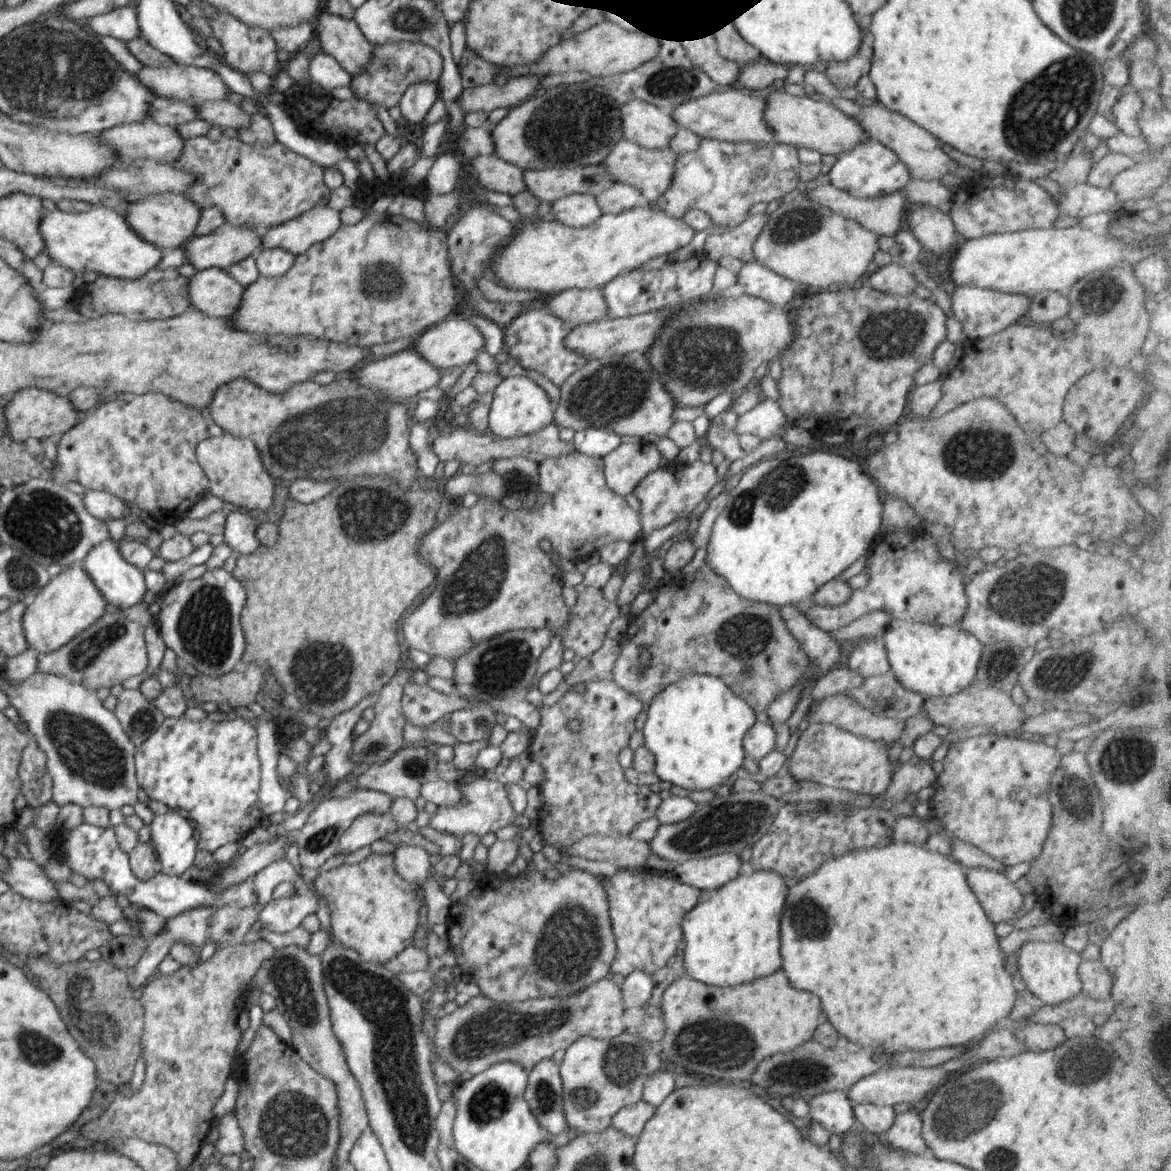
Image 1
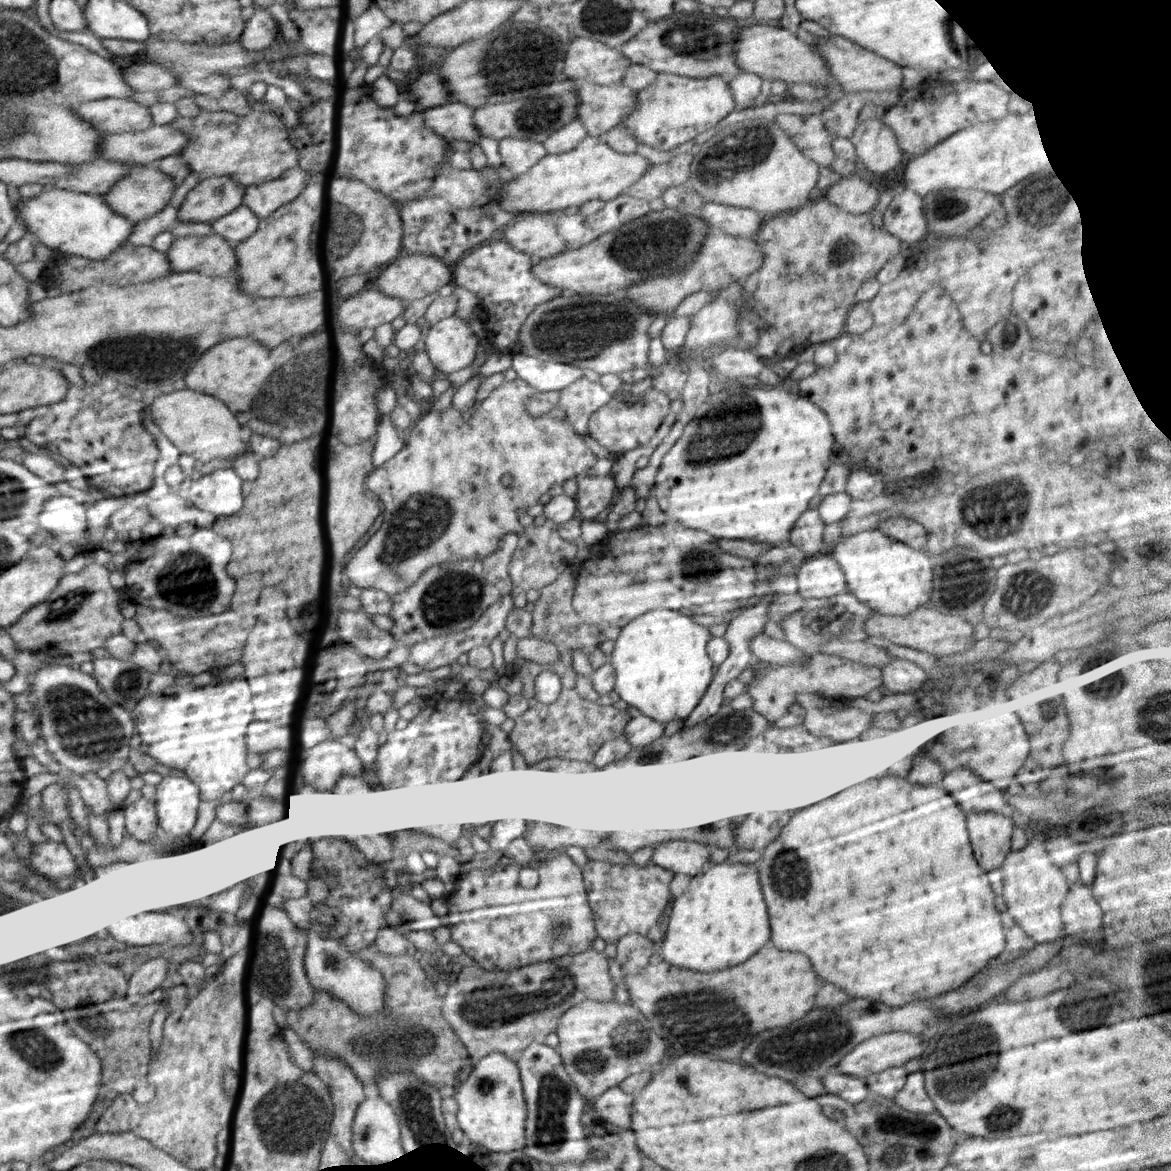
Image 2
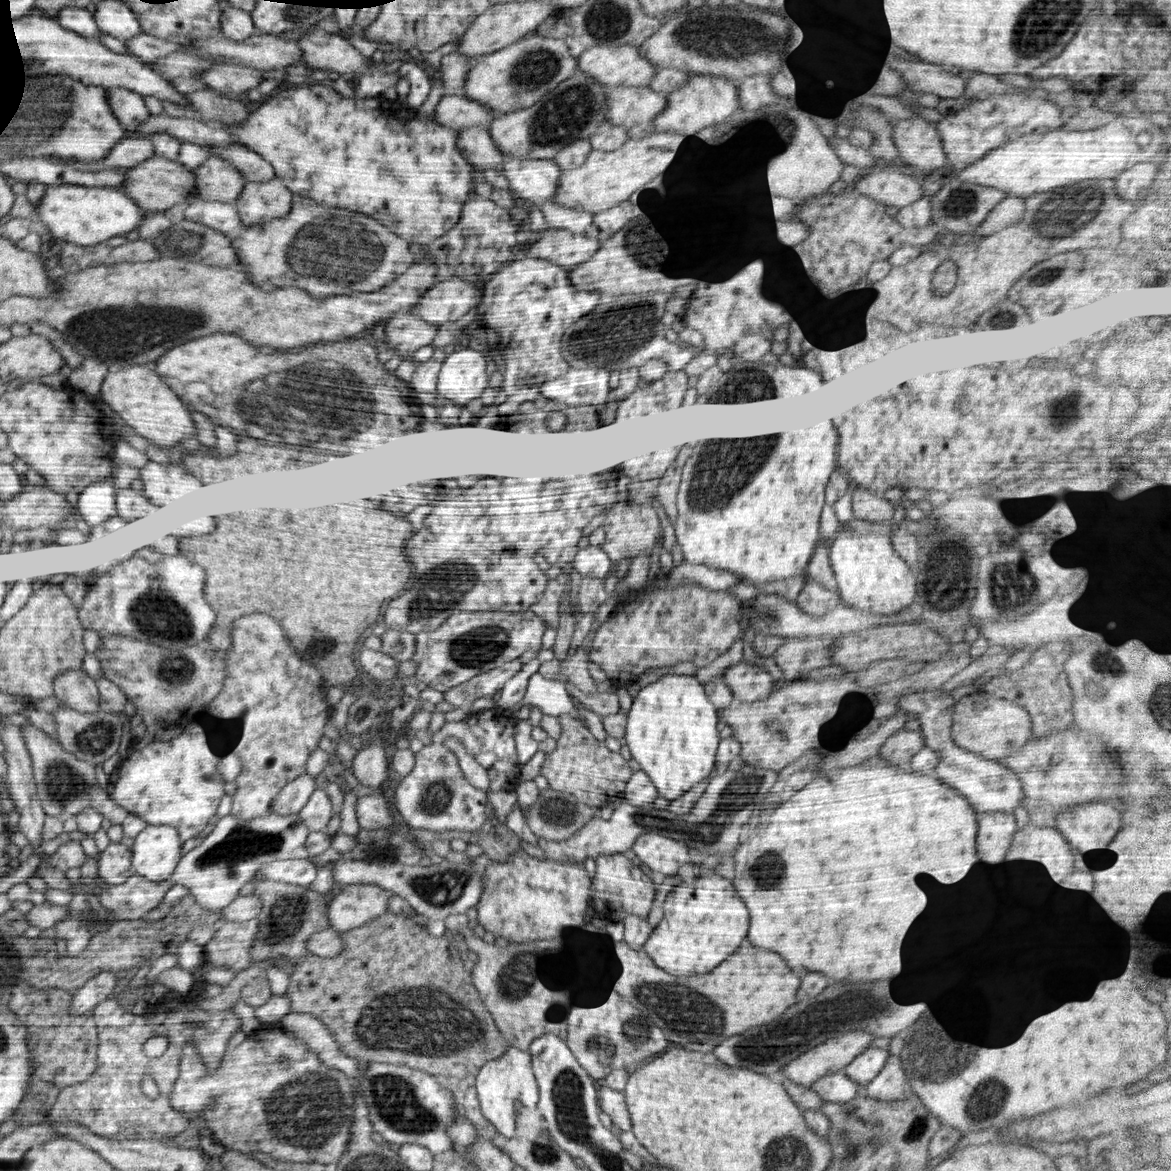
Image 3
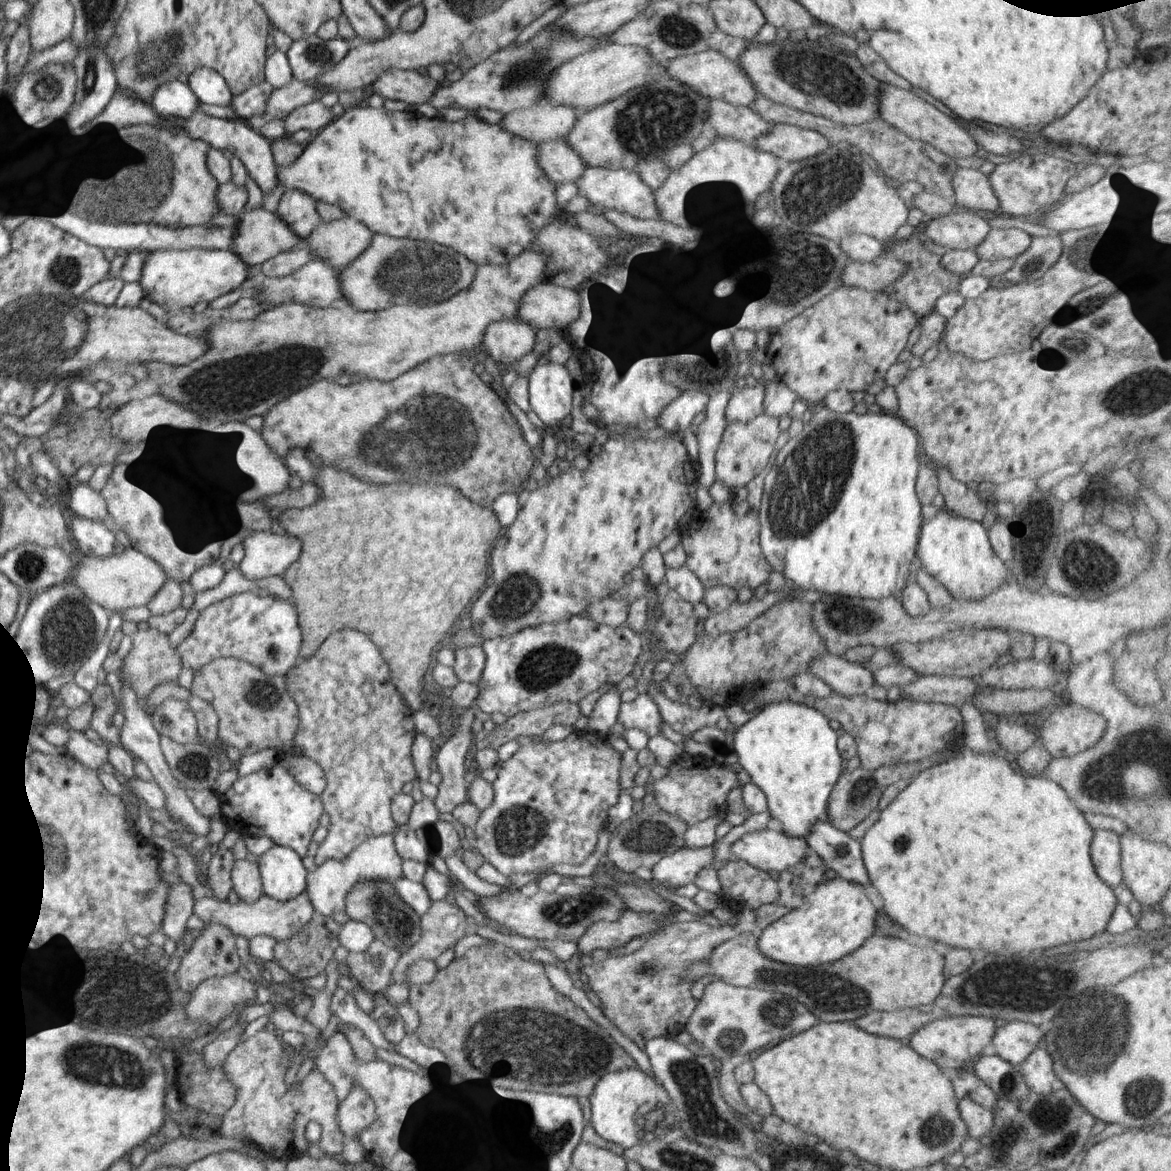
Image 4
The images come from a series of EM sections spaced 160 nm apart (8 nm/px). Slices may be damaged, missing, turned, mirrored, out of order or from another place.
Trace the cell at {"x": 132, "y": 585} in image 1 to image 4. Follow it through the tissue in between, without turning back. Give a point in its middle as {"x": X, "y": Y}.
{"x": 94, "y": 540}

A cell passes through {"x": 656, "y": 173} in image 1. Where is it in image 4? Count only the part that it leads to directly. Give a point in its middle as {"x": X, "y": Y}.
{"x": 730, "y": 122}

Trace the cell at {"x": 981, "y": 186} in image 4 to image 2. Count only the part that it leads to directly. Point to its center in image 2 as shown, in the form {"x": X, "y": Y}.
{"x": 877, "y": 147}

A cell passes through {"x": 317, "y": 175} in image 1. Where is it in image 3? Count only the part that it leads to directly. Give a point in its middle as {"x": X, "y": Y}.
{"x": 255, "y": 168}

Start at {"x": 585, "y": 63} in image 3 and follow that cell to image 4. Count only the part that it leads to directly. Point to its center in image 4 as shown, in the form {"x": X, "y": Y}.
{"x": 715, "y": 75}

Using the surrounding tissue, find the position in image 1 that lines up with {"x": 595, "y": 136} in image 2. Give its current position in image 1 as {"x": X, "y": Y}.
{"x": 666, "y": 194}

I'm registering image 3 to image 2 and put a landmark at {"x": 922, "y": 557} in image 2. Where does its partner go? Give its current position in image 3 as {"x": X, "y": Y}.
{"x": 912, "y": 570}

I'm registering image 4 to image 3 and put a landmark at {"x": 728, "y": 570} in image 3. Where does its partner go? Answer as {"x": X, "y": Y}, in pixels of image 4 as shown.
{"x": 818, "y": 589}

